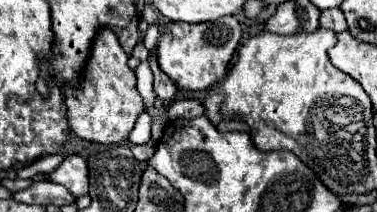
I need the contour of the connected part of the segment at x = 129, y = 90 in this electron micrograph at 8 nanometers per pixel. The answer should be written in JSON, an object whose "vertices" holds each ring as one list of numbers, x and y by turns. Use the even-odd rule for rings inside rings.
{"vertices":[[102,29,94,41,92,47,92,55,84,67,84,77,78,85,66,85,64,89,66,95,66,117,70,123,70,129,76,137,86,139,86,141,94,141,94,143,122,143,128,139,128,133,132,131,138,115,144,111,144,103,142,97,136,89,136,75,134,71,128,67,128,55,124,53,124,49,120,47,116,35,110,29]]}

